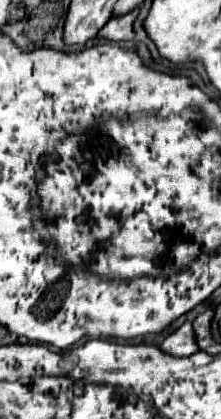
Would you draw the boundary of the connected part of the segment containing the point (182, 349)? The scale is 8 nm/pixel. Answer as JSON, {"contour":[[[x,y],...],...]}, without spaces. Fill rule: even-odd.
{"contour":[[[186,322],[182,324],[178,330],[174,330],[172,334],[168,334],[162,342],[160,342],[160,350],[172,354],[172,356],[190,356],[194,352],[198,352],[196,344],[194,344],[194,334],[192,334],[192,324]]]}

